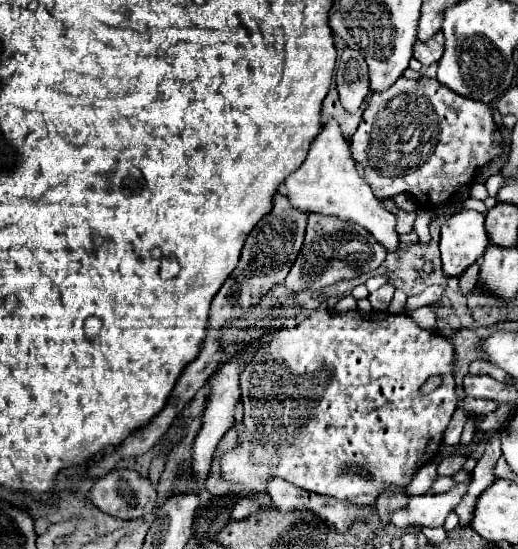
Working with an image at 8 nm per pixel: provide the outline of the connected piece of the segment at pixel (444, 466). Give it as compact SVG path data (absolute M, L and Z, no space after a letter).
M451 455L447 459L443 459L439 463L439 475L445 475L445 477L453 477L455 473L459 473L463 469L463 463L465 463L465 457L463 455Z

